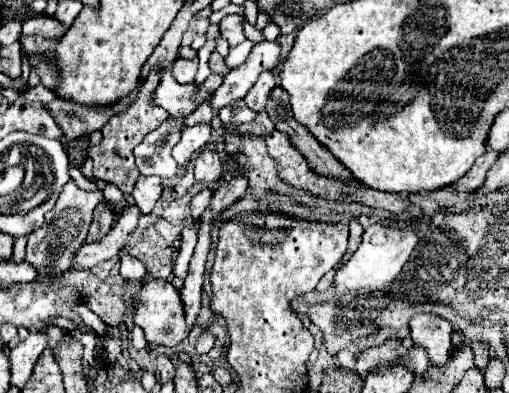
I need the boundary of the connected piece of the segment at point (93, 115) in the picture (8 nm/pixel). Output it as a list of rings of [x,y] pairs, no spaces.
[[[141,83],[137,85],[137,89],[123,101],[119,101],[117,105],[113,107],[107,107],[107,109],[95,109],[95,107],[85,107],[85,105],[77,105],[77,103],[71,103],[71,101],[61,101],[61,99],[55,99],[51,103],[47,103],[47,111],[53,115],[55,123],[61,127],[63,135],[67,141],[73,141],[77,137],[83,137],[83,135],[89,135],[97,129],[101,129],[101,125],[105,125],[105,121],[125,109],[127,105],[131,105],[131,101],[135,99],[137,91],[139,91]]]

